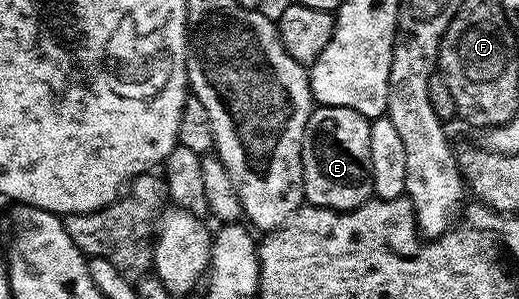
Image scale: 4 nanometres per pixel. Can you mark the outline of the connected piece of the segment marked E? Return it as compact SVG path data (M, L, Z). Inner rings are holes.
M317 105L301 144L305 201L320 209L349 213L374 196L371 167L371 121L351 107Z

